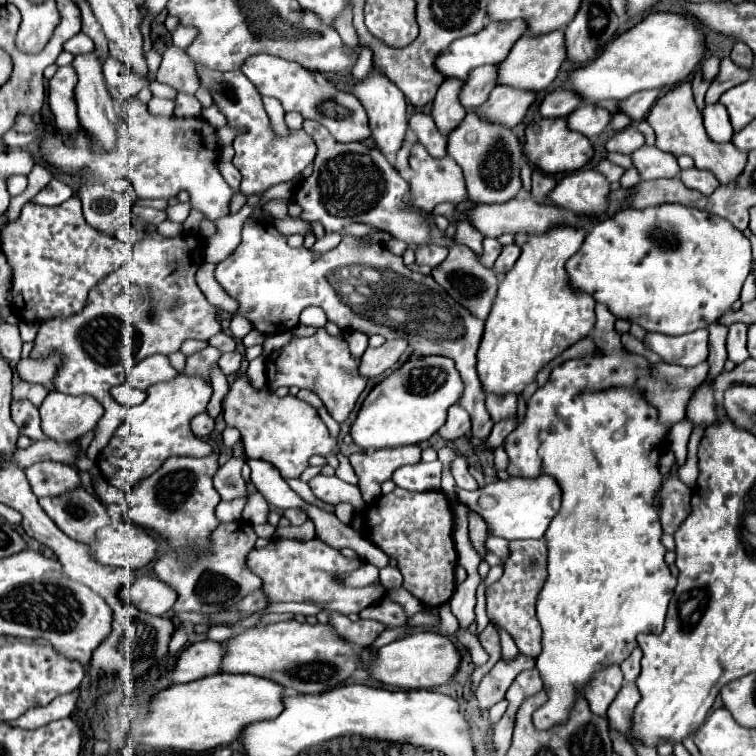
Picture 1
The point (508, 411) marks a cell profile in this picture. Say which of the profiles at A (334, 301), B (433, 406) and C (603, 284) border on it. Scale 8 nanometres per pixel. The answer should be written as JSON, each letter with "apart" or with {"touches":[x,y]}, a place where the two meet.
{"A":{"touches":[487,411]},"B":"apart","C":"apart"}

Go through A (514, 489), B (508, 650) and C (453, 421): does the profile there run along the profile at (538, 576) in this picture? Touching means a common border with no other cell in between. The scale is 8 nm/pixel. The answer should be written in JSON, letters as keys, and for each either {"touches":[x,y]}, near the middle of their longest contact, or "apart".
{"A":{"touches":[526,538]},"B":{"touches":[510,637]},"C":"apart"}

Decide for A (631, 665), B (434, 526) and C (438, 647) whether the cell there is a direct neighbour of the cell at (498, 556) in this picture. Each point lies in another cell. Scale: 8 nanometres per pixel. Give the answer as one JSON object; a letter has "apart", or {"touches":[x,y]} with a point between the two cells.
{"A":"apart","B":"apart","C":"apart"}

